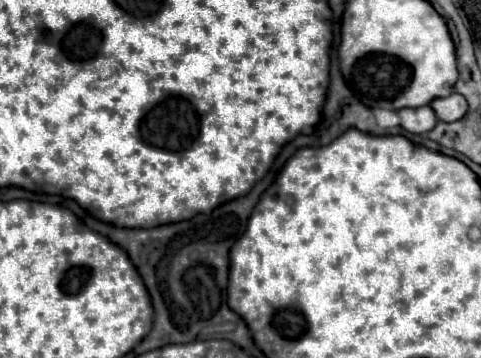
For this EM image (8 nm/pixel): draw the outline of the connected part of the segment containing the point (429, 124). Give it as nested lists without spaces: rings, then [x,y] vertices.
[[[419,106],[415,110],[401,110],[399,118],[401,118],[401,126],[413,134],[427,134],[439,120],[431,106]]]

